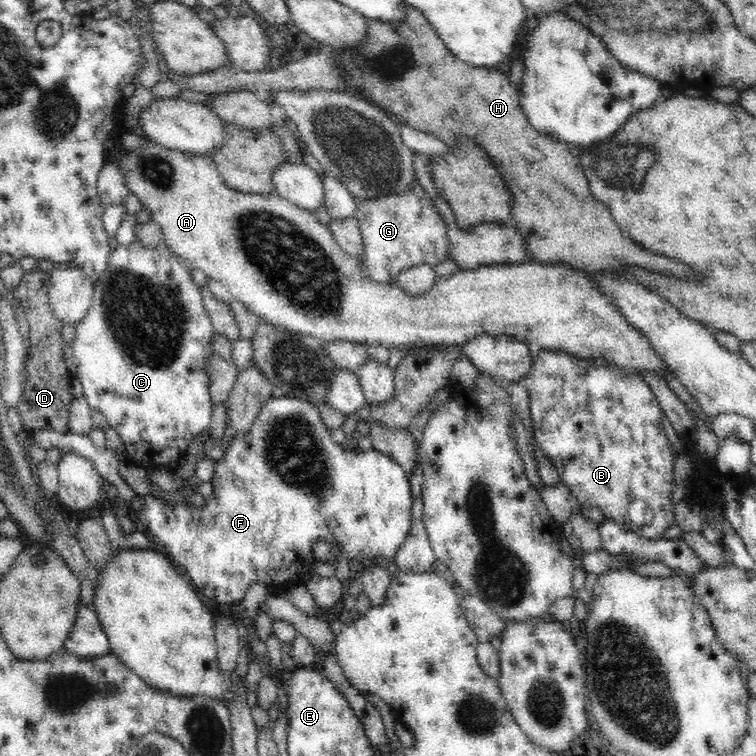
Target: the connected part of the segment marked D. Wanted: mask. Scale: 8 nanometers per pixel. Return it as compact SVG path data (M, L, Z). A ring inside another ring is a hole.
M36 267L32 270L25 271L20 284L16 285L16 288L9 289L1 293L1 295L5 296L10 304L12 300L18 300L18 302L20 302L20 306L22 306L22 310L24 310L24 316L26 316L26 320L28 320L28 326L30 326L30 348L27 350L24 360L25 368L23 369L23 396L20 403L16 406L16 409L21 415L23 428L25 431L28 431L28 433L48 429L59 434L70 434L68 420L70 420L70 406L72 400L74 400L71 390L72 377L63 357L65 344L62 341L62 326L64 323L56 318L50 304L50 281L51 275L41 268Z

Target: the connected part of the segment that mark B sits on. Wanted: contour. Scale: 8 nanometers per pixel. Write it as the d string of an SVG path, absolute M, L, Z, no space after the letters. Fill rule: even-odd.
M541 349L535 351L534 364L532 365L532 372L522 381L528 395L530 395L530 411L532 411L533 429L536 433L536 442L540 446L544 455L552 461L552 466L556 467L558 475L560 475L561 482L564 486L568 487L568 490L578 499L582 508L598 508L602 514L606 517L605 520L616 521L616 523L626 527L632 534L636 534L640 539L650 540L656 542L662 540L666 530L670 526L676 526L674 519L674 504L672 501L672 489L675 487L674 483L674 470L675 470L675 451L673 450L666 432L662 427L662 408L660 407L660 401L654 394L654 391L650 389L650 386L645 383L641 378L635 378L635 376L626 376L625 372L618 371L617 368L609 367L608 363L592 362L575 355L568 354L564 351L550 351ZM636 498L642 498L644 502L652 509L654 517L651 523L637 527L632 521L630 521L627 515L628 506L632 500Z

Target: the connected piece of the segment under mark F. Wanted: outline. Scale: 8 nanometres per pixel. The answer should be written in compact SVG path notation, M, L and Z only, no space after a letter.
M276 395L272 400L266 402L266 406L262 406L260 414L250 427L250 432L244 434L244 438L238 436L238 440L234 444L230 444L230 448L225 451L224 457L215 464L211 485L213 486L213 493L206 499L207 503L203 507L194 507L190 504L189 506L172 506L162 499L157 499L152 494L146 494L142 497L137 496L130 504L134 507L134 512L138 514L144 528L150 530L160 546L164 548L164 552L172 561L172 564L182 566L188 574L190 582L197 590L224 607L227 604L238 603L242 600L252 582L261 582L269 587L287 584L288 582L293 584L306 582L308 576L313 573L316 562L312 550L314 540L322 539L329 544L339 545L345 557L355 566L358 565L357 560L362 558L392 560L407 539L413 521L412 505L414 498L412 498L409 476L406 472L403 472L403 468L392 460L392 457L375 449L370 450L370 452L362 452L359 449L350 451L345 446L338 445L332 440L331 430L324 424L319 410L300 398L290 396Z

